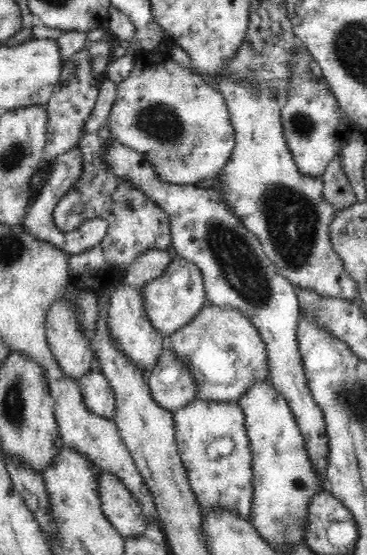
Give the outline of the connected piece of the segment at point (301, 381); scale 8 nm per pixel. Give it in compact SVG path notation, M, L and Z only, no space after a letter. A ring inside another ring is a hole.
M118 140L108 145L102 159L115 176L142 190L147 198L169 215L172 246L177 251L177 257L199 268L208 300L215 306L238 311L251 319L266 344L272 386L285 397L293 411L308 458L318 479L323 482L323 488L327 489L326 466L330 450L326 422L309 389L300 355L298 325L301 315L297 288L279 275L275 265L265 255L259 239L243 226L242 220L233 214L218 190L197 187L196 184L163 182L143 154Z

